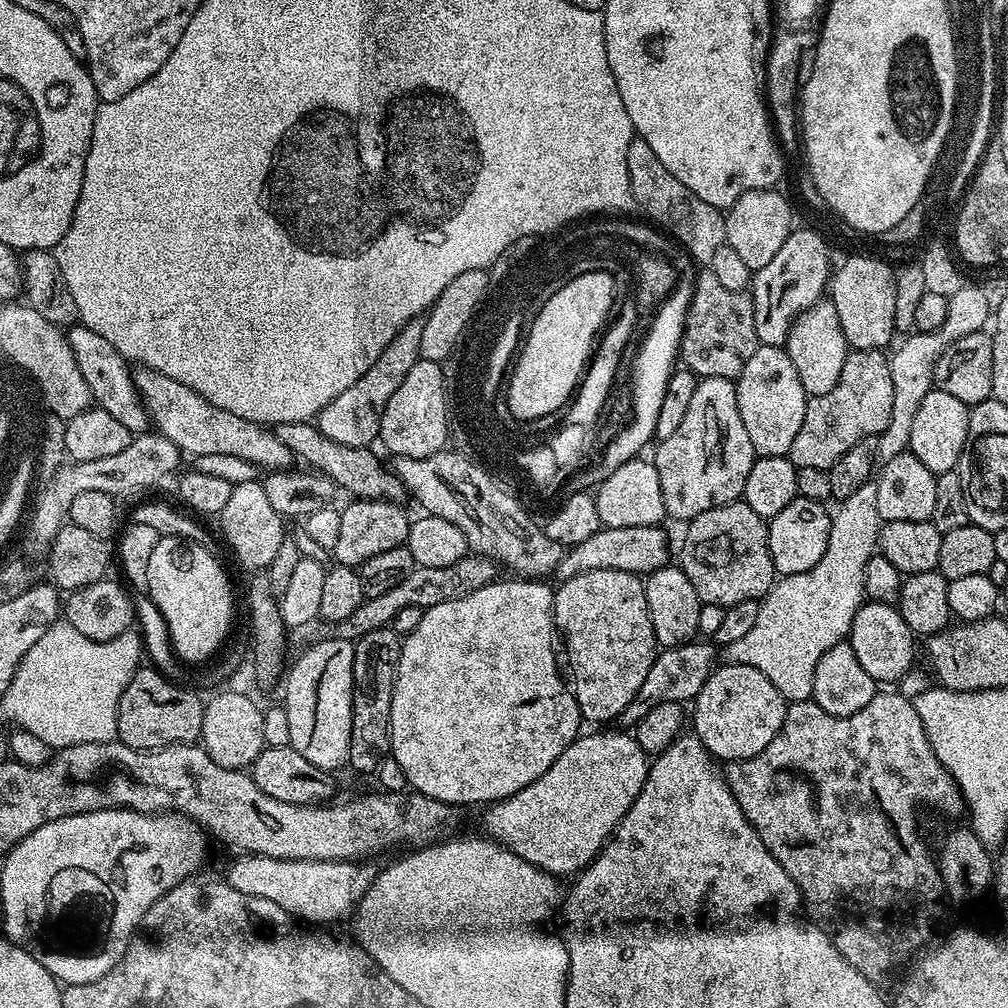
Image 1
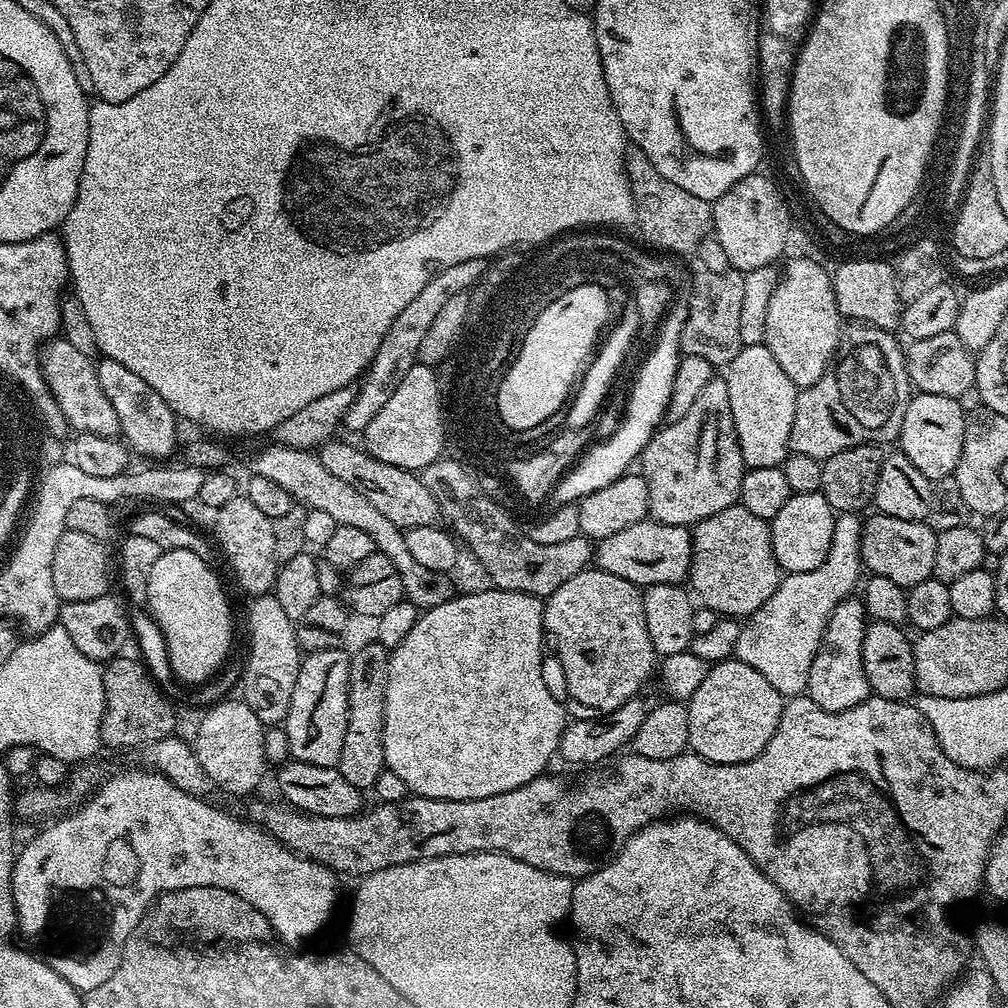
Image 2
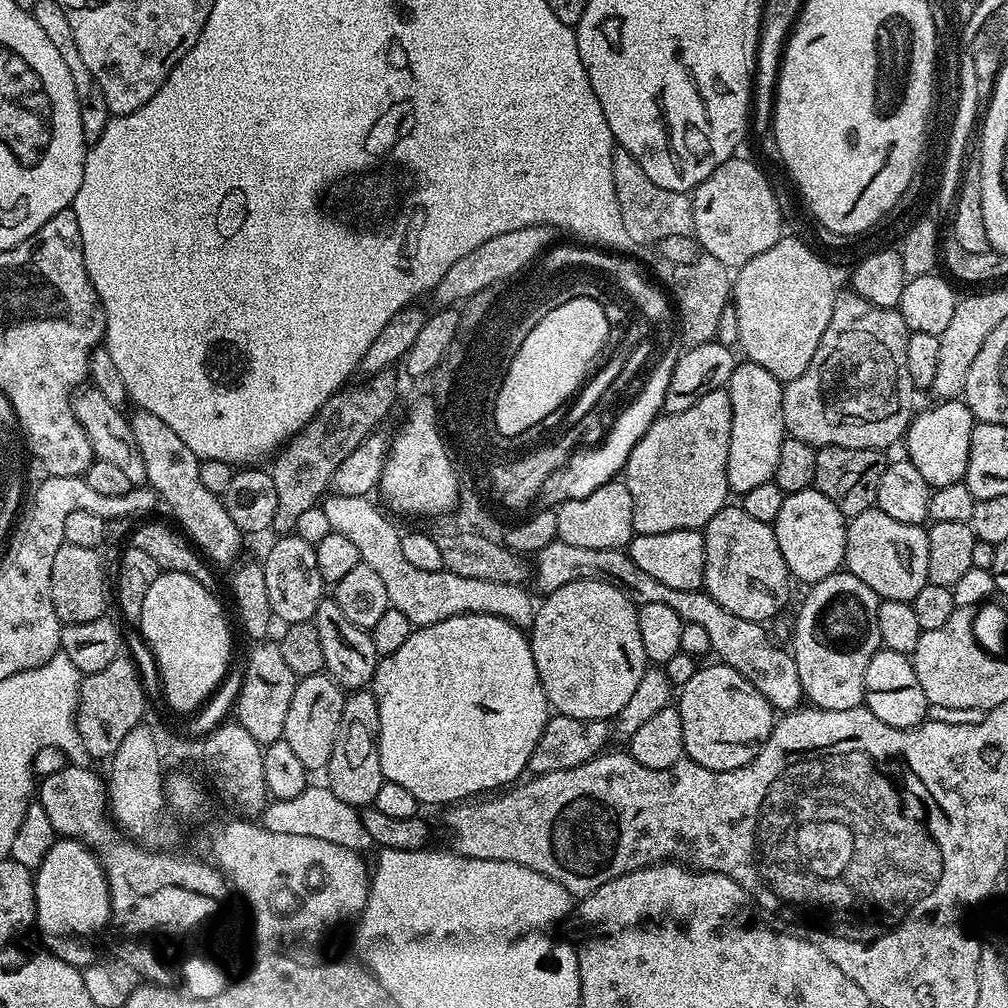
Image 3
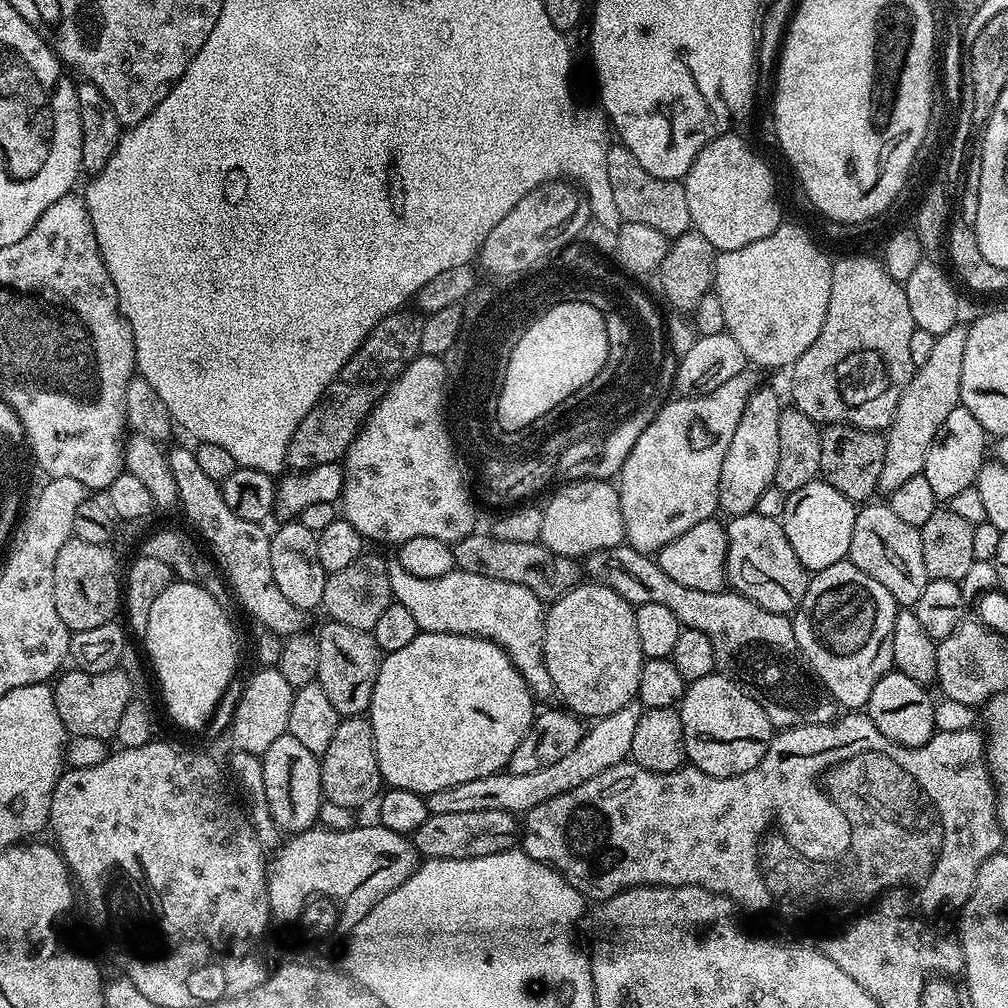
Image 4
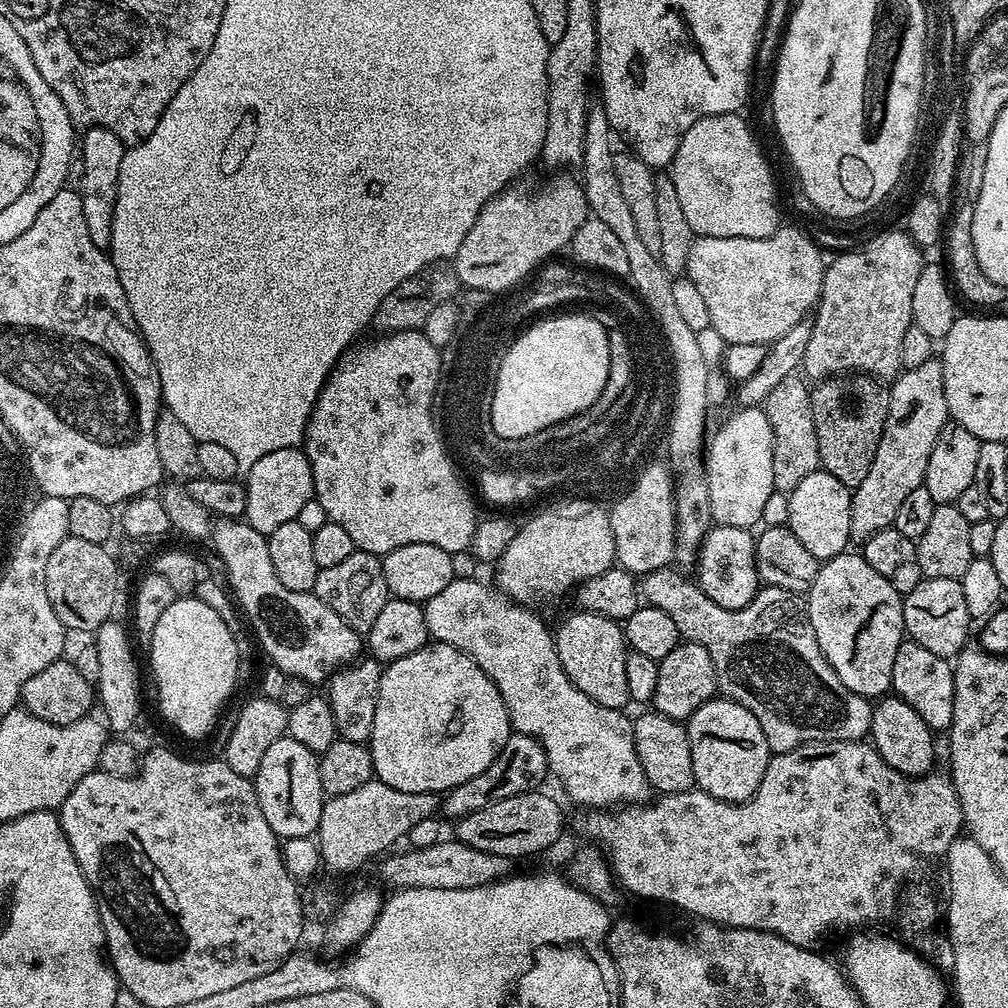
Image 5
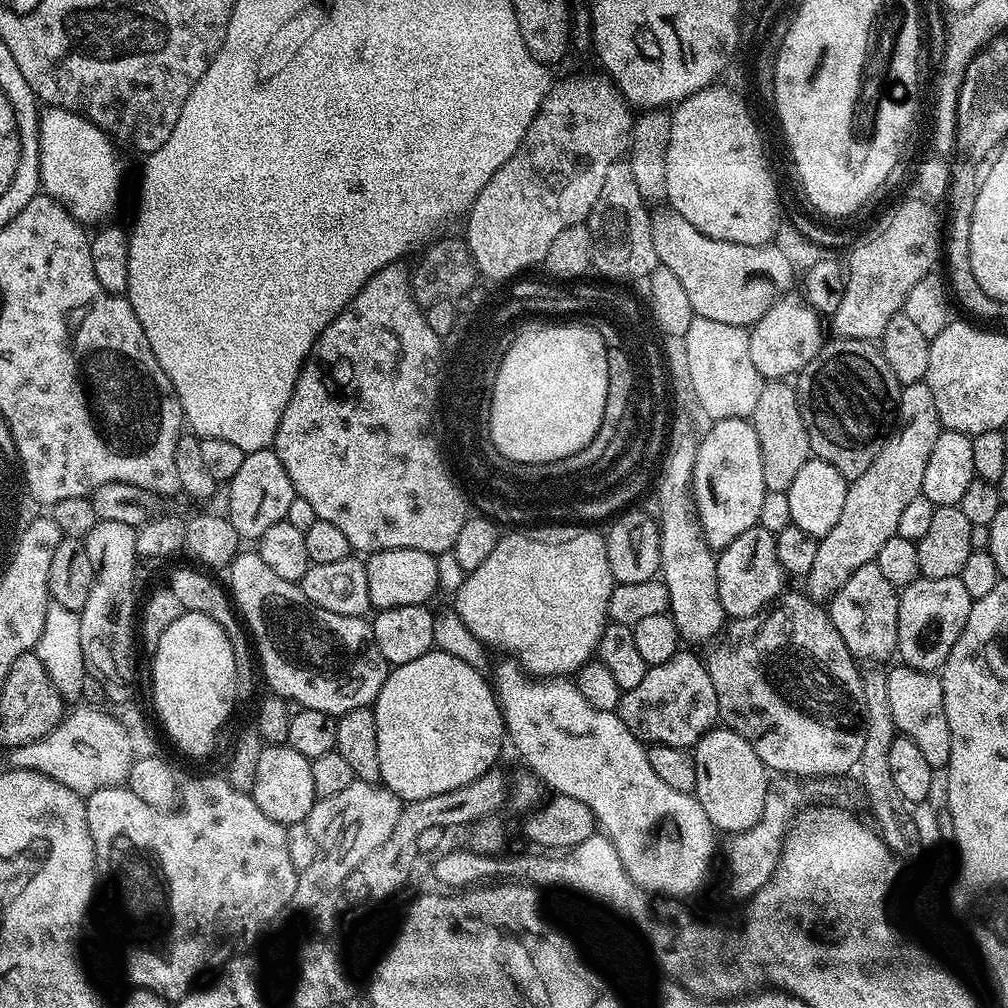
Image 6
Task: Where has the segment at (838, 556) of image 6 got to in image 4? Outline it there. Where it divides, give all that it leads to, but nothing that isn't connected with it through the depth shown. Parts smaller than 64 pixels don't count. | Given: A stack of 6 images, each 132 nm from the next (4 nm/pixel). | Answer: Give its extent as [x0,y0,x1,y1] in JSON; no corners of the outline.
[879,326,968,494]

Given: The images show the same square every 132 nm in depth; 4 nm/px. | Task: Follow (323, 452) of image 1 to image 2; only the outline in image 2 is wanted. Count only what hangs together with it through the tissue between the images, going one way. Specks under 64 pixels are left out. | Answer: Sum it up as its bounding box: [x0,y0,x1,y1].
[320,438,443,530]

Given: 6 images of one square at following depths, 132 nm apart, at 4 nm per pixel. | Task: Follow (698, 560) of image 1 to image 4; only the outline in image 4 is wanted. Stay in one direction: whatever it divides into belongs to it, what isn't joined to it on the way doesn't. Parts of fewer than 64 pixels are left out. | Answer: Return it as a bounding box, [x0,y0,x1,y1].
[724,510,810,613]

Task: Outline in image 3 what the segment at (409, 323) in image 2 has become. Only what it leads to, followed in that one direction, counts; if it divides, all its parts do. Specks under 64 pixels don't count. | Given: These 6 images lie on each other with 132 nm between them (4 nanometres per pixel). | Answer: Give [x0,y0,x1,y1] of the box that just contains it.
[435,224,548,302]

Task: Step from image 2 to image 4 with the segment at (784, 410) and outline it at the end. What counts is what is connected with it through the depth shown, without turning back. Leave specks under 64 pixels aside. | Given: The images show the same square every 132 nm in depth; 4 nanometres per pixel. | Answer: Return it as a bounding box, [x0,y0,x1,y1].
[721,386,781,517]

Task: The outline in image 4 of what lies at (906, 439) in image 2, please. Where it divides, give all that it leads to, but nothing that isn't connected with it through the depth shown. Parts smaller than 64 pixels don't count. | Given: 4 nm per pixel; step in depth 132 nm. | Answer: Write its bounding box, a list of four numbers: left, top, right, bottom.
[923,406,986,502]

